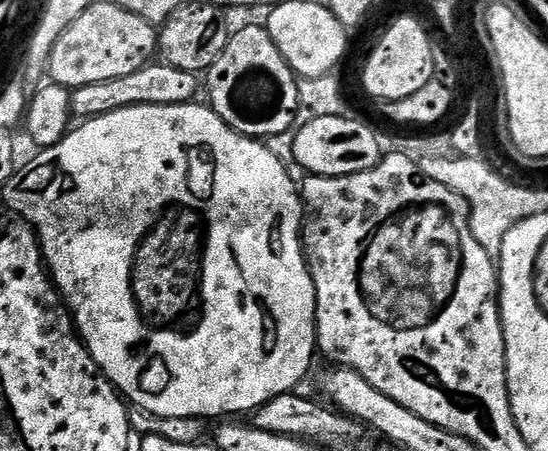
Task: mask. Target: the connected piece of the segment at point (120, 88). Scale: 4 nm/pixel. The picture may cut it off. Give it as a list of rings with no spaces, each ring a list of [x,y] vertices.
[[[149,63],[145,67],[136,69],[136,73],[128,73],[125,77],[112,77],[112,81],[95,81],[92,85],[80,85],[73,88],[70,93],[72,101],[71,116],[75,120],[85,121],[95,119],[108,113],[116,113],[116,109],[128,109],[136,105],[148,104],[180,104],[193,102],[197,98],[199,76],[195,72],[176,69],[165,63]]]

